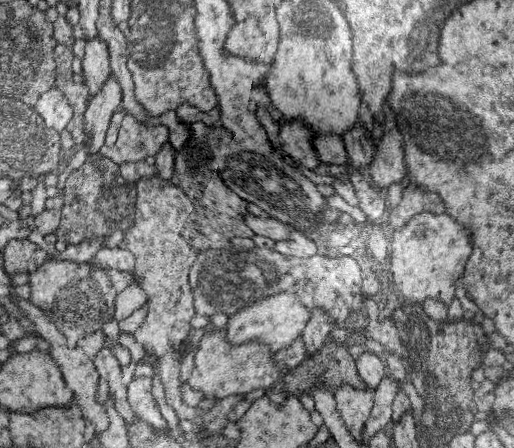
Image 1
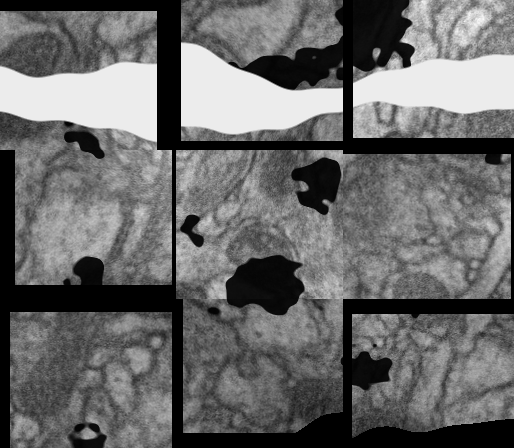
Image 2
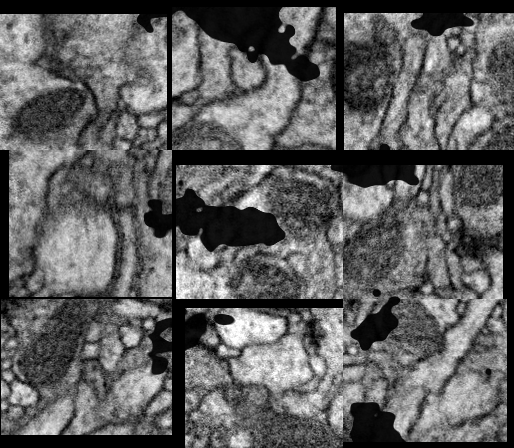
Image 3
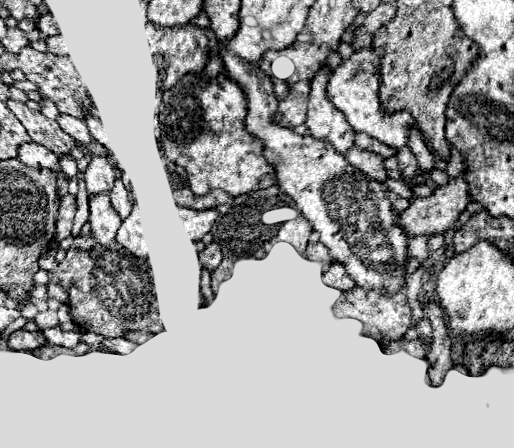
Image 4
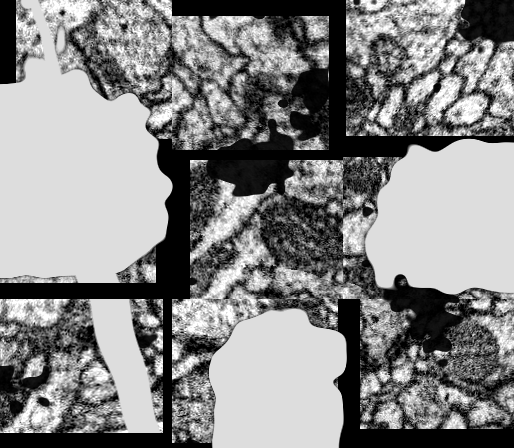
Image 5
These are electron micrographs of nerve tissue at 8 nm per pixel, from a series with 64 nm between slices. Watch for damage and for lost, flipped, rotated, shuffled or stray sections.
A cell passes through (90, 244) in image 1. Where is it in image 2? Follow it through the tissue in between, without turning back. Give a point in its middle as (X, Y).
(413, 253)

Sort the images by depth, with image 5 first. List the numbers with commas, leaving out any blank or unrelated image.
5, 4, 3, 2, 1

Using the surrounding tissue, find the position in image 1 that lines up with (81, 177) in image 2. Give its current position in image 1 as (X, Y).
(428, 223)

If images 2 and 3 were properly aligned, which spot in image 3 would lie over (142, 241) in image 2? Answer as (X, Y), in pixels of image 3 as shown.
(136, 263)

